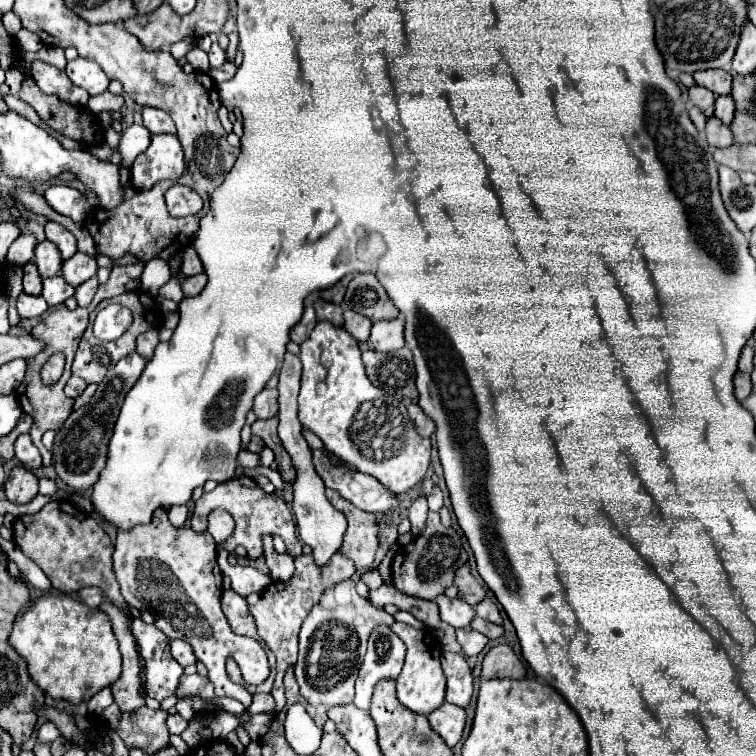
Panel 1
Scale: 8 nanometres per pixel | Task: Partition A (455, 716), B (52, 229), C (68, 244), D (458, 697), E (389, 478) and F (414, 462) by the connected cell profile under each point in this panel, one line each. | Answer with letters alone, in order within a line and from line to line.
A
B C
D
E F

